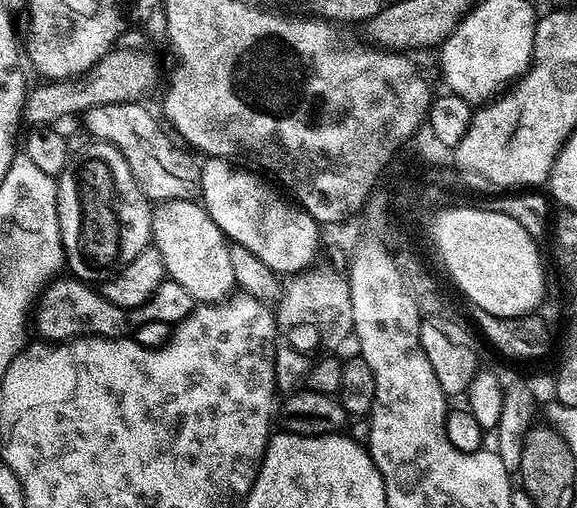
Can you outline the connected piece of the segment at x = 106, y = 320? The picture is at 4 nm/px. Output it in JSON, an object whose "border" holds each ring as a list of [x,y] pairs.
{"border":[[[67,278],[68,280],[53,279],[52,283],[40,293],[38,303],[34,308],[34,328],[41,332],[43,339],[48,342],[63,342],[77,336],[106,336],[120,338],[128,328],[128,316],[132,316],[133,325],[157,320],[175,326],[192,313],[198,302],[178,282],[165,278],[158,286],[156,293],[140,308],[133,308],[131,312],[126,308],[119,308],[101,296],[95,287],[89,286],[83,280]]]}

